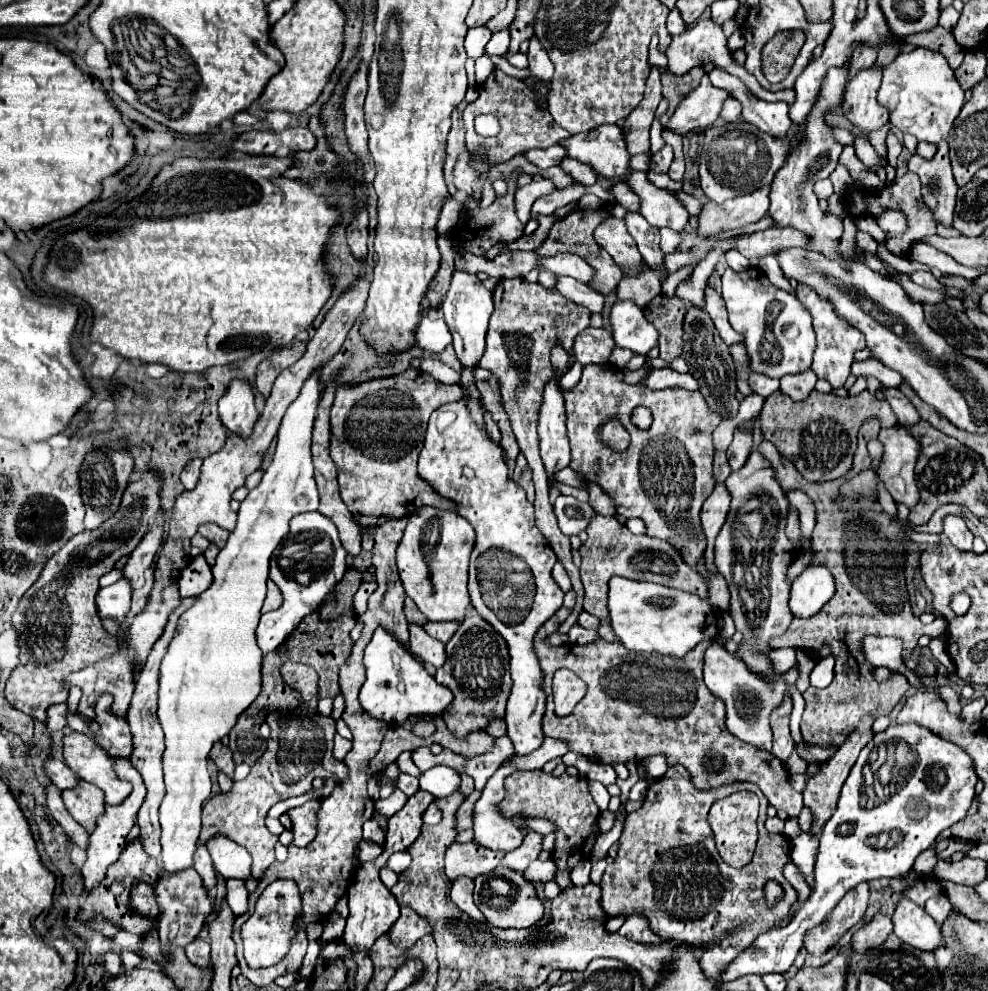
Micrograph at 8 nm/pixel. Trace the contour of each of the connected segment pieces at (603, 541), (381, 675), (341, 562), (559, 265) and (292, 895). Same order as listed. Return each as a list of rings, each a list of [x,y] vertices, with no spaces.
[[[596,516],[592,520],[592,524],[588,526],[588,538],[580,546],[580,556],[582,556],[580,576],[586,588],[584,610],[594,614],[602,622],[608,622],[608,580],[612,576],[622,576],[638,582],[658,582],[664,586],[698,594],[702,598],[708,596],[706,580],[682,560],[676,548],[658,538],[634,536],[624,524],[620,524],[612,516],[610,518]]]
[[[378,628],[372,642],[366,646],[364,666],[366,682],[360,690],[360,704],[370,716],[392,726],[400,726],[412,714],[442,714],[444,708],[452,702],[452,692],[446,686],[440,686],[424,670],[424,666],[412,654],[408,654],[406,648],[396,642],[384,628]]]
[[[306,512],[306,514],[294,516],[290,520],[288,536],[278,544],[278,548],[276,548],[272,560],[270,560],[270,580],[276,582],[278,588],[282,590],[284,604],[278,610],[274,610],[274,612],[262,614],[262,618],[260,618],[256,636],[258,636],[258,646],[262,648],[263,658],[270,650],[276,650],[284,642],[284,638],[296,628],[296,624],[300,624],[300,620],[308,612],[314,612],[318,608],[318,604],[324,600],[324,596],[330,590],[334,590],[334,586],[340,582],[344,572],[346,572],[346,550],[344,550],[340,538],[338,538],[336,526],[326,516],[322,516],[320,512]]]
[[[560,252],[548,260],[544,258],[542,264],[544,264],[544,268],[548,268],[556,276],[572,276],[580,282],[588,282],[588,278],[594,276],[590,266],[580,256],[568,254],[568,252]]]
[[[276,880],[272,882],[256,902],[256,912],[242,924],[242,942],[244,942],[244,958],[250,968],[266,968],[278,964],[290,950],[295,937],[296,922],[300,920],[302,906],[300,892],[294,880]]]

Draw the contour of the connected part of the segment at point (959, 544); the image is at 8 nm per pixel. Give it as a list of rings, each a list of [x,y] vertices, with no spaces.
[[[946,516],[944,518],[944,534],[948,536],[948,540],[960,550],[960,552],[972,552],[972,532],[966,528],[964,520],[958,516]]]

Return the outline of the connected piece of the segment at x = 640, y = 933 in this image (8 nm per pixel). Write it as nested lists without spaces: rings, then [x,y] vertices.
[[[640,914],[636,916],[630,916],[618,930],[620,936],[626,936],[626,938],[632,938],[632,940],[638,940],[638,942],[660,942],[660,938],[648,928],[648,920]]]

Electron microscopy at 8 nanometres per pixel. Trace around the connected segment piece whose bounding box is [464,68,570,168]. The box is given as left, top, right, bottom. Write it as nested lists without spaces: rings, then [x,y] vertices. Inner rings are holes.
[[[494,68],[494,72],[490,74],[490,78],[478,86],[478,100],[468,104],[464,108],[464,126],[466,126],[466,148],[468,152],[472,154],[482,154],[486,158],[486,166],[496,166],[496,164],[502,164],[504,160],[510,160],[512,156],[516,154],[522,154],[522,152],[528,152],[528,150],[534,150],[534,148],[550,148],[554,144],[558,144],[560,140],[568,138],[570,134],[564,132],[564,128],[556,126],[550,112],[548,110],[542,110],[538,104],[536,104],[536,94],[528,88],[528,86],[538,86],[540,94],[542,96],[548,96],[548,88],[542,86],[542,84],[536,84],[536,80],[528,78],[528,80],[518,80],[518,78],[512,78],[508,74],[504,74],[502,70]],[[478,114],[494,114],[498,116],[500,120],[500,134],[494,136],[494,138],[484,138],[480,134],[476,134],[474,130],[474,118]]]

